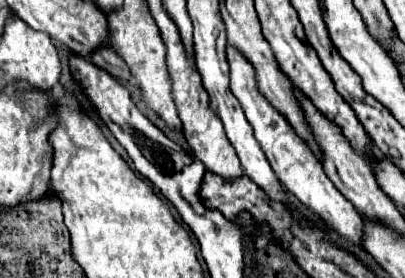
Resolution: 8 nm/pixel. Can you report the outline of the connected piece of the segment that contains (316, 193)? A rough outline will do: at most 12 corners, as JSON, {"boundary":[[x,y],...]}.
{"boundary":[[227,43],[231,91],[281,185],[361,245],[361,215]]}

